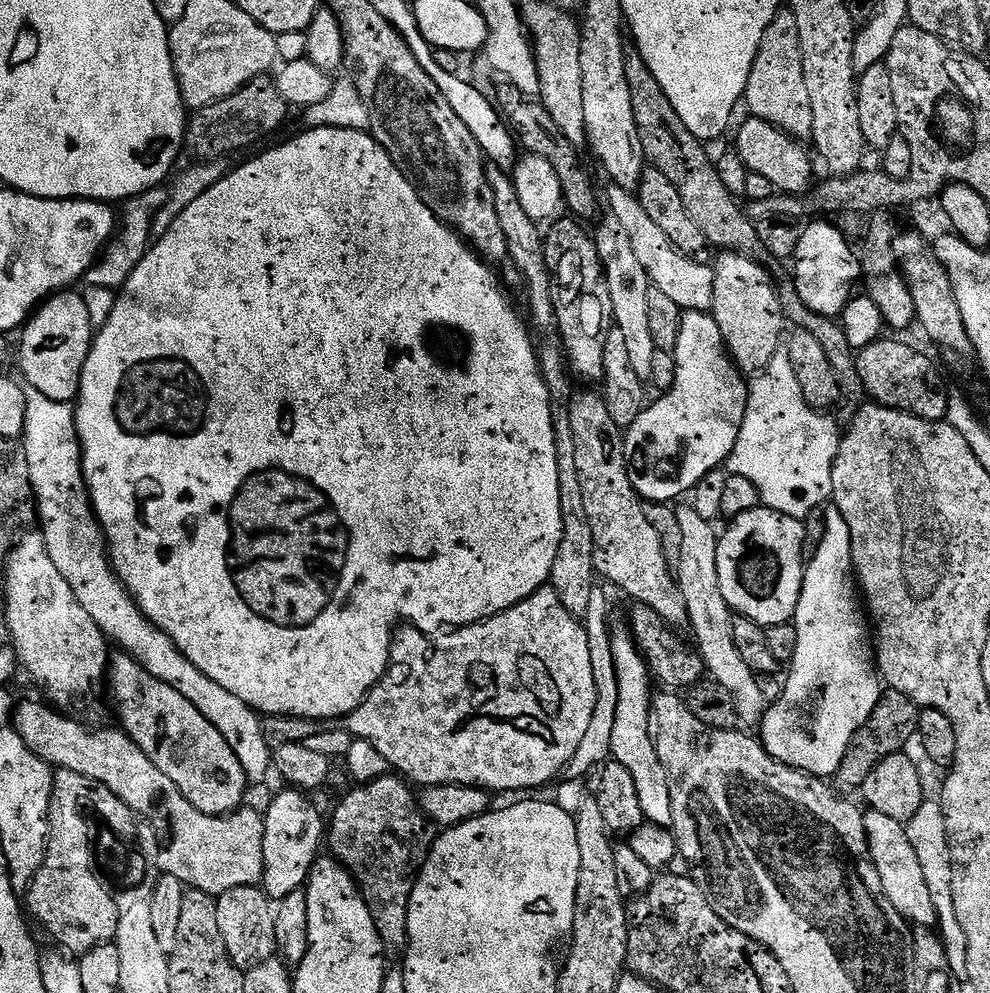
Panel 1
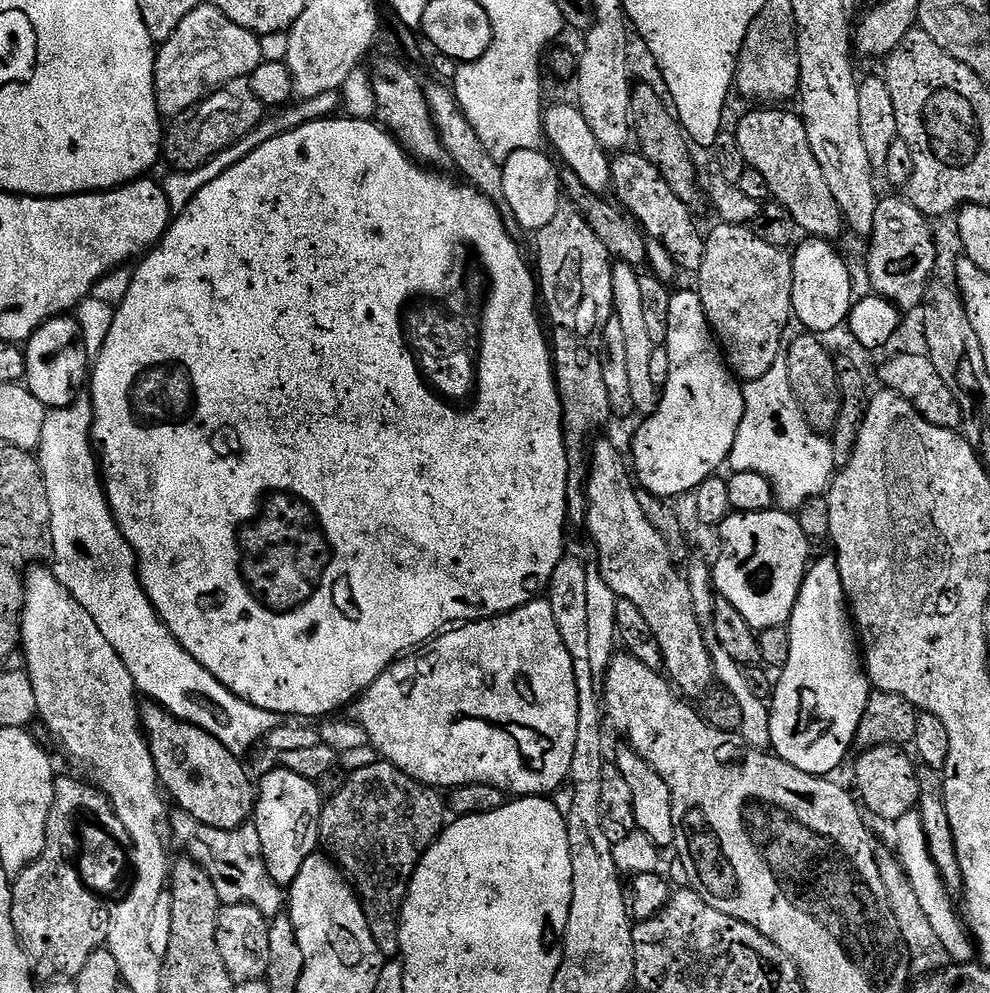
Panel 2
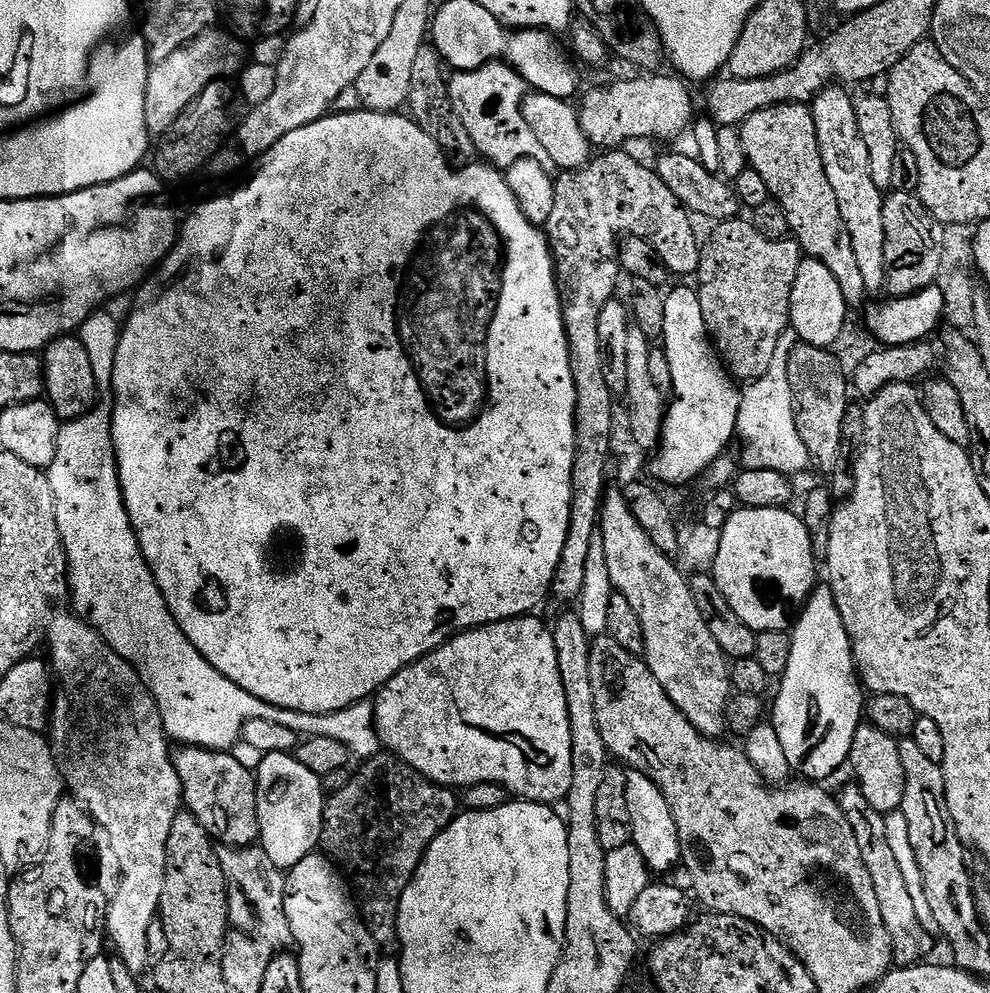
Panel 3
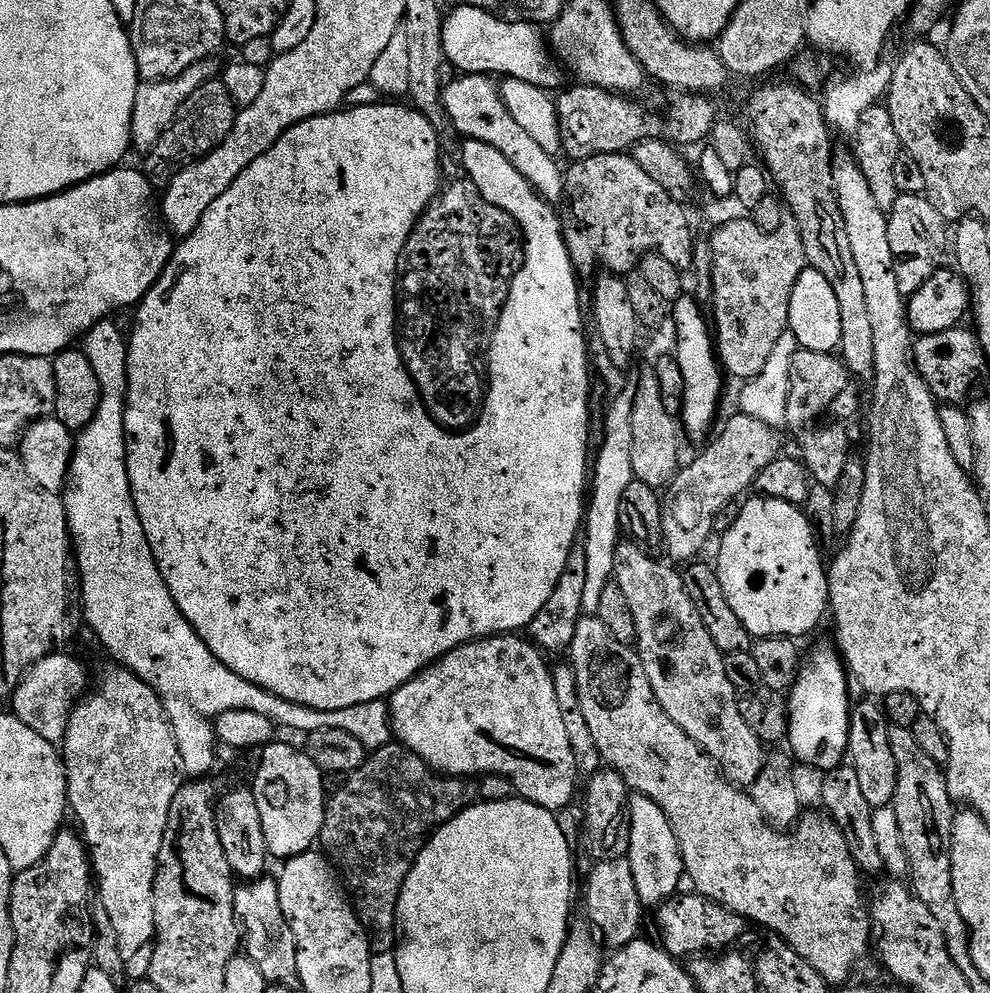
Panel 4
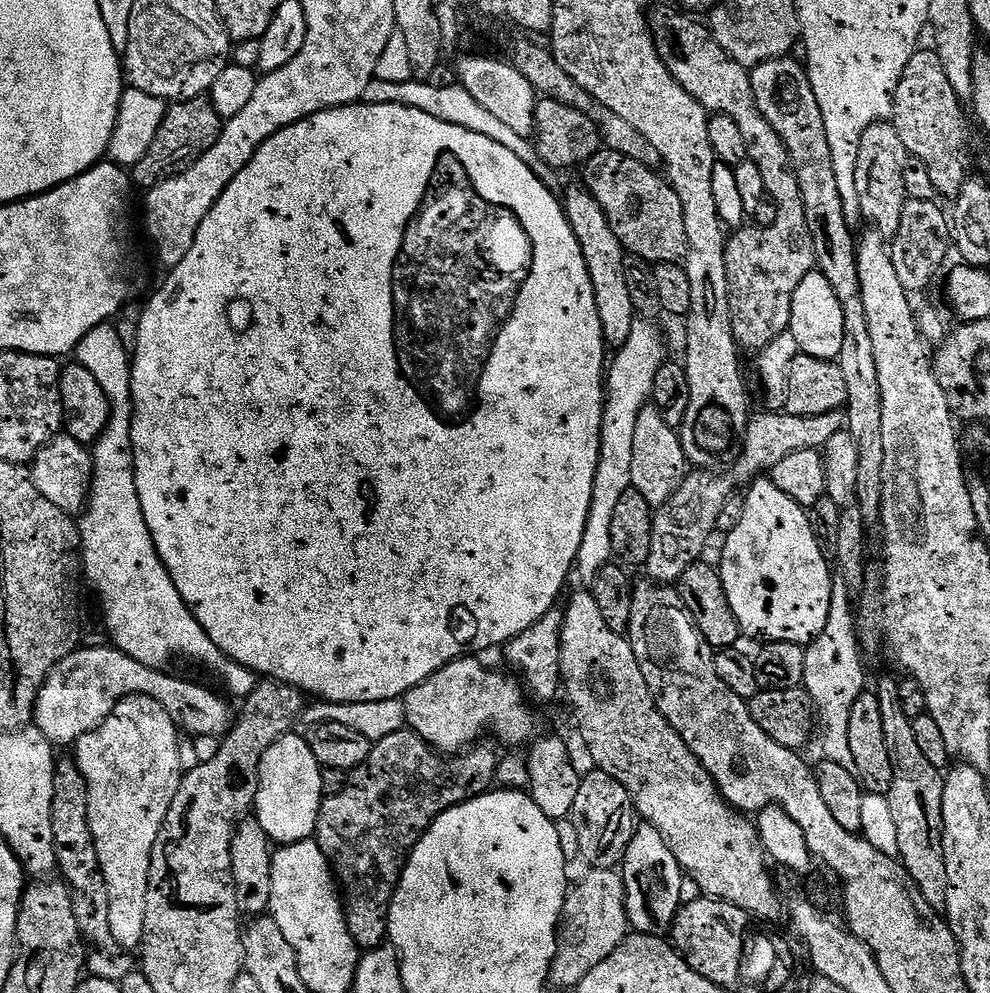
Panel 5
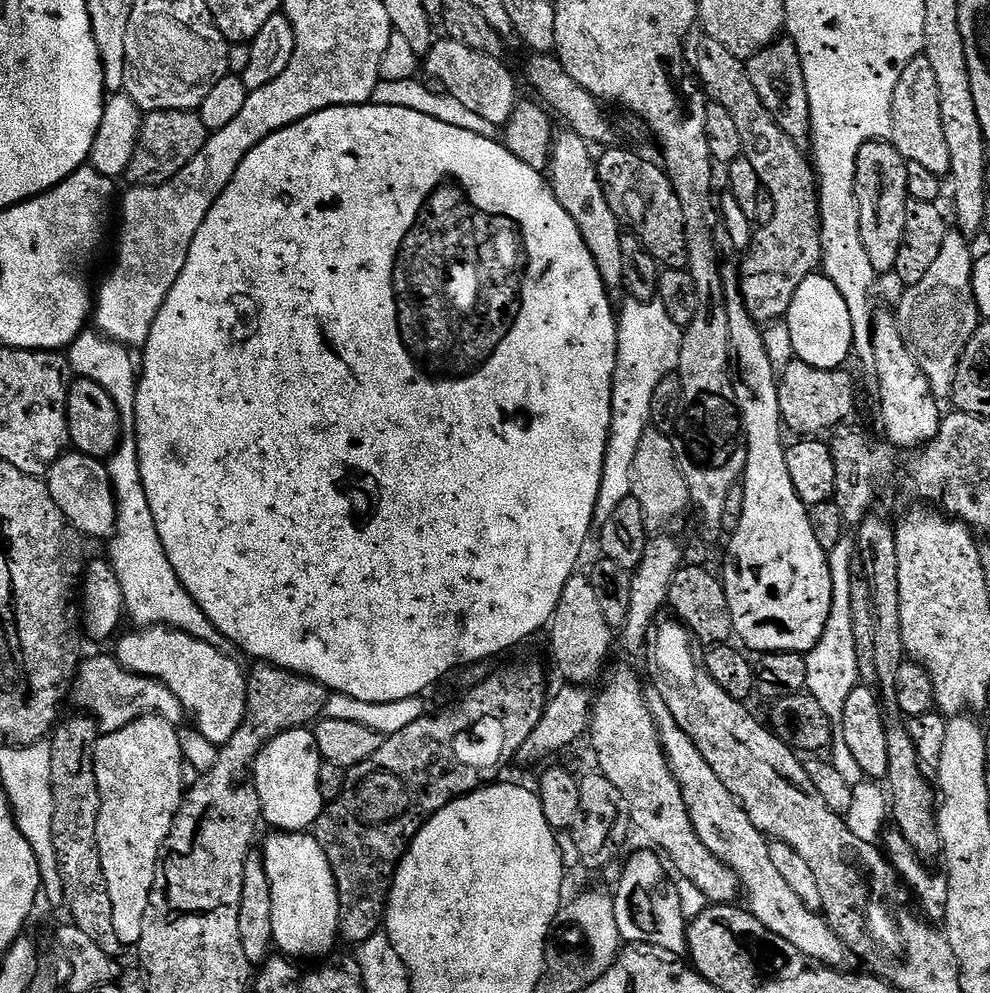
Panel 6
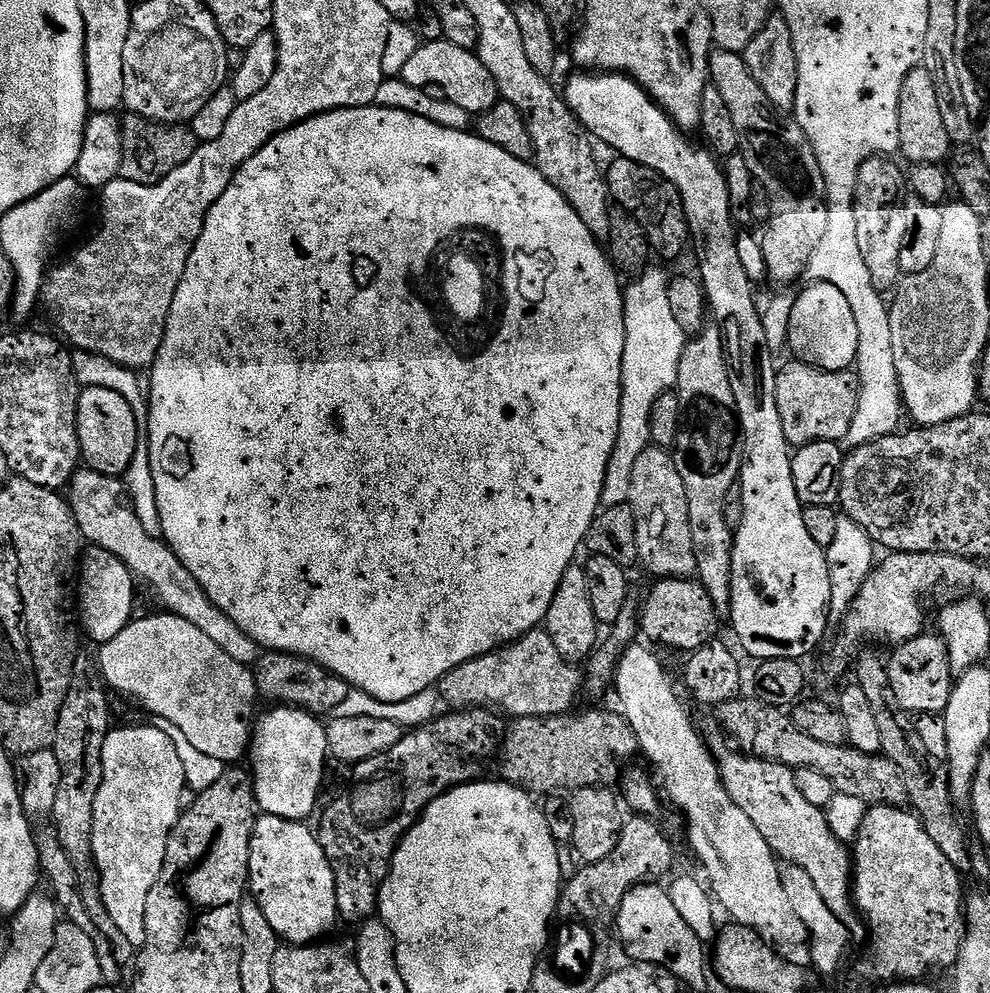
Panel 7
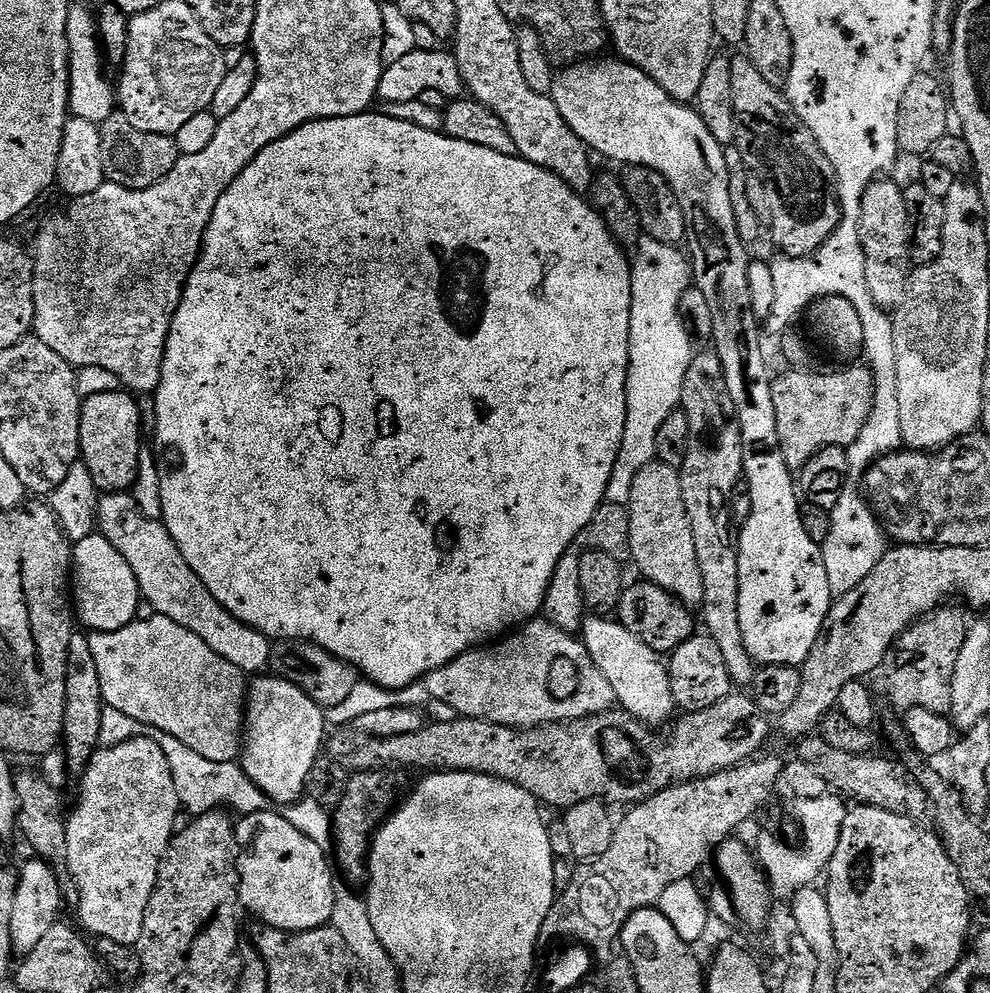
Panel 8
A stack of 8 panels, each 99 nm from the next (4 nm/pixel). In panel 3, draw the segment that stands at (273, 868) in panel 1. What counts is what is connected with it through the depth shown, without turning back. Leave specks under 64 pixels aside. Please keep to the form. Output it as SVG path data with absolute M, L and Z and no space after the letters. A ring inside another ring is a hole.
M270 752L259 757L260 765L255 765L256 797L258 798L258 822L260 823L259 847L270 854L270 862L282 870L298 866L302 858L313 855L321 847L320 835L324 825L324 806L326 803L325 781L314 770L306 770L290 752Z

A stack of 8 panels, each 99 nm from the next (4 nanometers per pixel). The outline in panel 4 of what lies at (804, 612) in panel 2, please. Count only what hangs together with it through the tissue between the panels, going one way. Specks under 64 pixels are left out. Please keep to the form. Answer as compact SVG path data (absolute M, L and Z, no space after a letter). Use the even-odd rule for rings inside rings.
M835 647L816 648L807 653L796 684L790 690L788 701L788 735L786 744L792 747L791 755L797 761L821 768L827 774L845 763L850 730L850 676L842 656Z

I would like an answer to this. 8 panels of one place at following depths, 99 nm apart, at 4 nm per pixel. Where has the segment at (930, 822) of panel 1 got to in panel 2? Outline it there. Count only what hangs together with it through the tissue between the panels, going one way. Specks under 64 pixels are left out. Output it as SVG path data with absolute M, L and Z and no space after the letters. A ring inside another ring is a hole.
M913 810L902 814L902 818L895 821L894 828L896 828L894 851L900 865L903 866L910 878L910 886L914 886L914 895L918 898L918 903L922 905L926 919L930 921L930 927L934 929L939 941L942 942L942 946L946 946L949 961L954 964L973 963L974 942L962 921L961 915L959 918L956 914L956 908L952 905L953 897L938 874L938 866L934 866L934 858L930 858L926 830L922 830L922 818L919 811Z

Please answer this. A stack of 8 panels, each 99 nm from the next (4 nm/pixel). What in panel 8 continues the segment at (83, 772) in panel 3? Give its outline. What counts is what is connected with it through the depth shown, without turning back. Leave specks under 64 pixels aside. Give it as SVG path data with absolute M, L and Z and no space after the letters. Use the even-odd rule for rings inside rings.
M139 736L113 748L97 750L79 784L80 797L76 809L67 813L66 824L68 870L80 895L74 905L74 911L80 915L79 927L92 938L139 945L146 910L160 877L160 862L177 831L176 815L182 812L170 762L166 762L166 754L162 754L162 746L158 746L155 738Z

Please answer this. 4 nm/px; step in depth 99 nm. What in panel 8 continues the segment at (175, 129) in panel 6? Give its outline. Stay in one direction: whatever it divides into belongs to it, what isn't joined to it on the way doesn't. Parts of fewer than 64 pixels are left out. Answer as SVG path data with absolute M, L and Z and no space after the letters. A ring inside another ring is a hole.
M118 110L112 112L110 118L106 118L106 122L100 125L100 133L102 150L110 161L111 183L123 188L146 190L162 182L162 178L166 178L166 174L174 170L174 166L181 158L180 147L176 145L173 137L134 130L134 126L130 126L130 118L126 118L126 114Z

